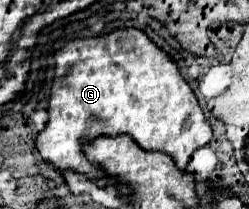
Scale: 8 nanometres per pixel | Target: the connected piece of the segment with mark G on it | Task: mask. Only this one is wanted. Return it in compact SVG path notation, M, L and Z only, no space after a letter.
M134 27L114 29L100 37L76 37L54 53L58 75L50 87L48 99L48 123L38 133L36 147L44 161L54 169L74 169L90 179L104 179L106 175L94 163L86 161L80 145L96 135L120 135L128 133L142 149L168 153L180 169L186 169L192 153L212 139L210 123L206 121L198 99L186 79L180 75L178 63L162 51L144 31Z

